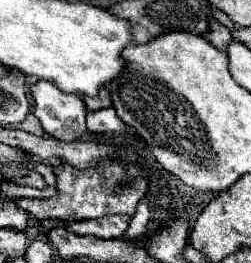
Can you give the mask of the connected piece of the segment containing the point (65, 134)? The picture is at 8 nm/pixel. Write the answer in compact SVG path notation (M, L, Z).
M37 81L31 87L35 115L47 135L59 141L75 141L87 131L87 107L79 95L61 93L49 81Z

